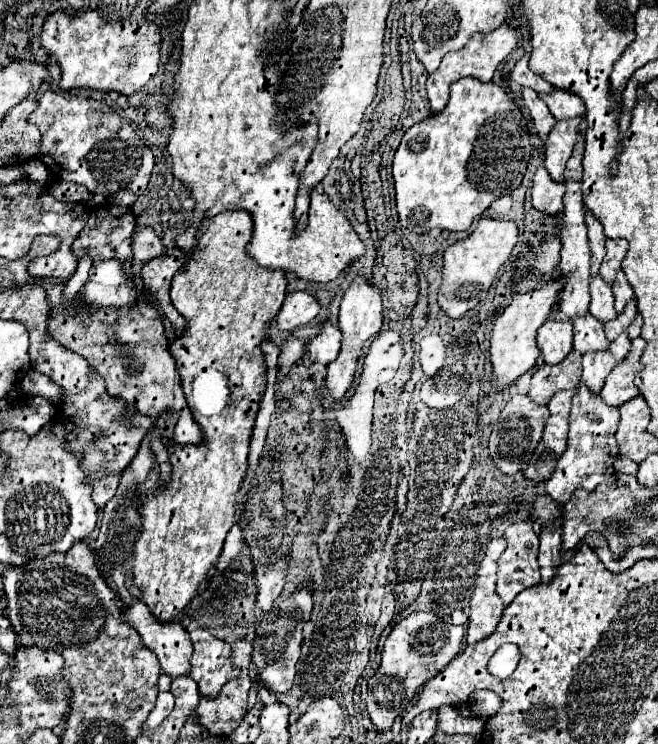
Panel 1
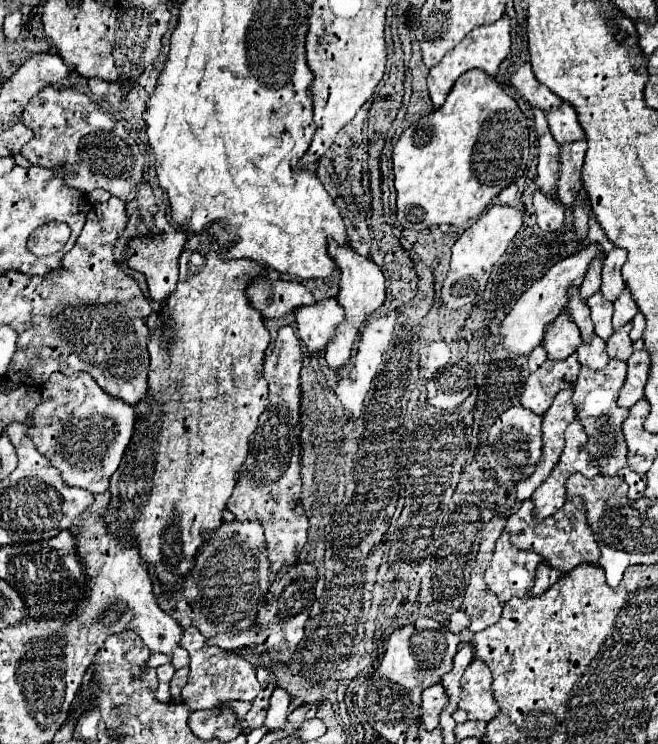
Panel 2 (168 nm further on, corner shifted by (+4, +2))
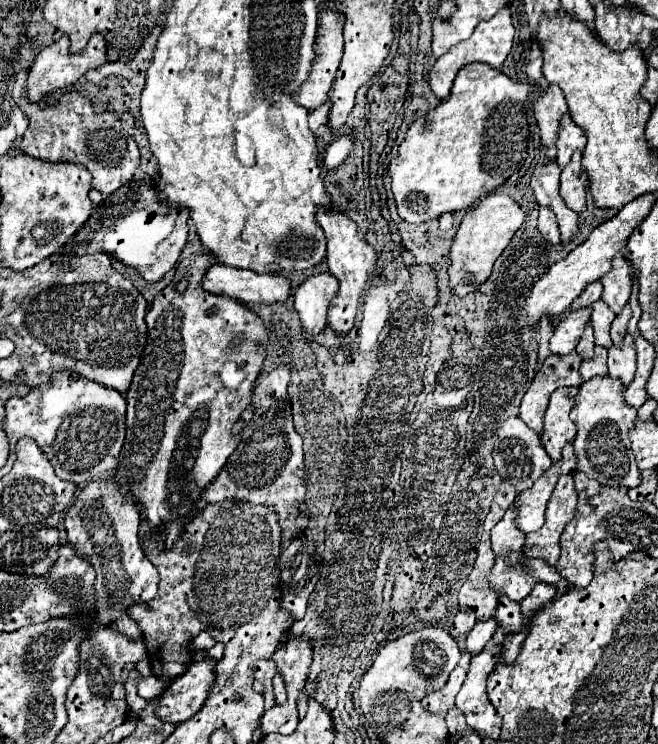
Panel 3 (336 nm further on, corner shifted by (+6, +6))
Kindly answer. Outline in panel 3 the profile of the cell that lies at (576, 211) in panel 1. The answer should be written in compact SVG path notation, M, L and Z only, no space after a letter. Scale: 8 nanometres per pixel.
M588 323L576 351L578 351L580 357L592 357L592 349L594 349L594 337L592 337L592 325Z

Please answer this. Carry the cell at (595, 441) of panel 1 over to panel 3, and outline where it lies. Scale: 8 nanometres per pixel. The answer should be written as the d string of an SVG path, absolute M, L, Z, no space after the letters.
M572 441L566 443L564 451L562 451L562 459L552 465L548 469L548 473L544 473L544 477L536 479L534 485L526 491L522 491L514 505L518 507L518 519L516 519L516 525L524 531L524 533L530 533L530 531L538 531L542 525L544 525L544 513L546 513L546 503L548 499L552 497L552 491L558 483L558 479L566 473L572 473L576 469L576 453L574 453L574 447L572 447Z

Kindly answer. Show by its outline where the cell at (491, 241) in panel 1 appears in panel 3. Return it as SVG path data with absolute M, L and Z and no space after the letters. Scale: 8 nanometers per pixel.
M492 193L490 197L480 201L474 209L464 213L452 243L450 267L448 267L450 289L454 295L464 297L476 291L478 285L482 285L490 277L494 261L506 249L506 245L510 243L510 239L514 237L514 233L520 229L522 223L524 223L524 211L514 199L510 199L504 193Z

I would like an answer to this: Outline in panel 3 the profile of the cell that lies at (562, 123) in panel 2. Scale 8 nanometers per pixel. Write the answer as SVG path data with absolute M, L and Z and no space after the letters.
M566 113L562 115L560 119L560 127L558 127L558 139L556 139L556 149L558 149L558 155L556 155L556 163L560 167L568 165L572 153L576 149L584 149L586 145L586 135L584 131L572 121L572 117Z

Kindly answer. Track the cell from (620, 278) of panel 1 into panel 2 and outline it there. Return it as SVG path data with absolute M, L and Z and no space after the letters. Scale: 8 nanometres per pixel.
M624 289L622 295L618 297L618 301L614 301L614 319L612 319L614 329L620 329L622 325L630 323L636 313L638 313L638 307L636 307L630 291Z

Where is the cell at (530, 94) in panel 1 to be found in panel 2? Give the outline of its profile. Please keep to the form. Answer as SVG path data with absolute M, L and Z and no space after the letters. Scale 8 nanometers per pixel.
M534 109L534 121L536 121L536 133L540 143L540 161L538 161L538 177L536 185L542 189L542 193L550 193L550 197L556 197L556 185L558 185L558 143L554 141L546 115L538 109Z

